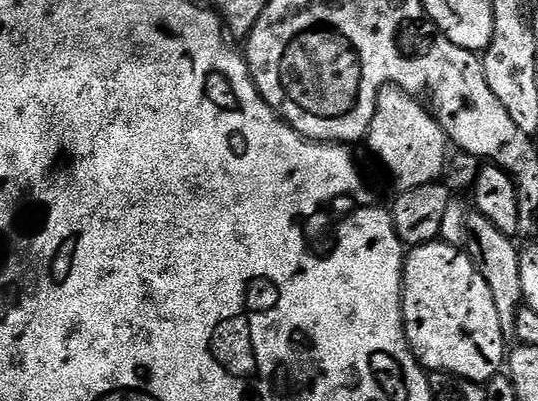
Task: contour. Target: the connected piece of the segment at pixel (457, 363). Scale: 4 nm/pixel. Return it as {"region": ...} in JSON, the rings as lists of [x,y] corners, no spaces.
{"region":[[[434,241],[412,246],[406,252],[403,261],[403,328],[416,361],[428,372],[444,371],[458,379],[483,385],[500,374],[504,366],[505,332],[497,317],[497,305],[493,305],[493,293],[489,293],[485,277],[481,277],[477,265],[462,246]]]}

